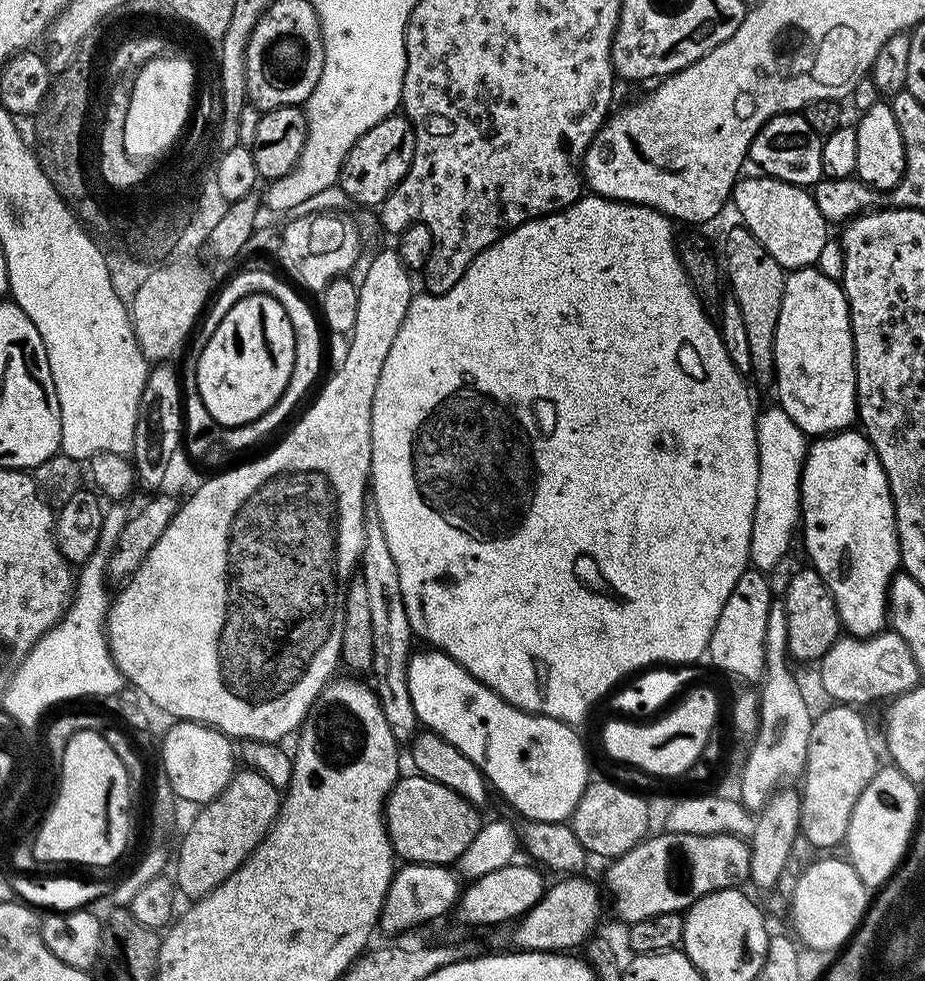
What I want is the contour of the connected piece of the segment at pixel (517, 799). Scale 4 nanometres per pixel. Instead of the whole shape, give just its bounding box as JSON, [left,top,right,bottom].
[408,650,590,823]

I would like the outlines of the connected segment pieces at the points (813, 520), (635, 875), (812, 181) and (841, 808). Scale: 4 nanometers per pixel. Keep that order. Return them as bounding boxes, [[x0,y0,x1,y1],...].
[[800,431,900,638],[603,830,750,926],[747,112,823,189],[800,703,878,850]]

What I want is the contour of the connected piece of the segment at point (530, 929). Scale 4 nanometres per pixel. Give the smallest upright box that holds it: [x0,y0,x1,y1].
[511,874,606,954]

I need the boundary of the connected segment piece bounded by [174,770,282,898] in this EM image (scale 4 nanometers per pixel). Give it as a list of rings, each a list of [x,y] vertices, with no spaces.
[[[240,770],[209,804],[203,805],[180,840],[180,853],[174,856],[174,883],[179,895],[199,898],[210,894],[230,874],[248,861],[248,855],[266,838],[280,812],[282,796],[262,774]]]

